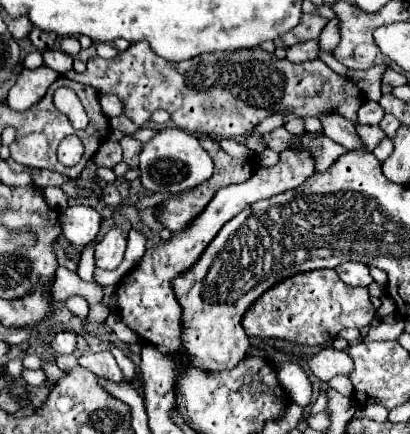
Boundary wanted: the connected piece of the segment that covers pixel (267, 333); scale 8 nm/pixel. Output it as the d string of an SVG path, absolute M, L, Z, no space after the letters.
M312 270L296 274L264 292L244 316L244 330L252 340L282 338L296 344L320 346L332 340L342 328L364 328L370 324L376 308L370 302L368 288L344 284L334 270Z

